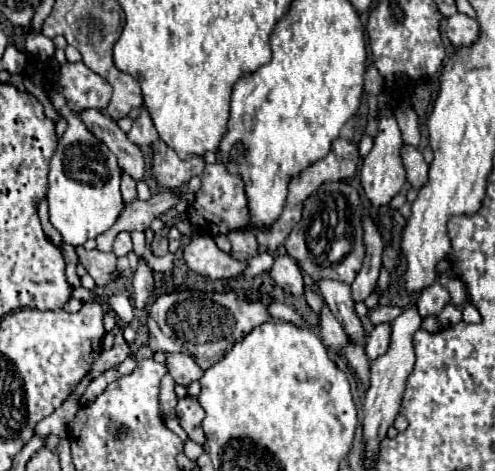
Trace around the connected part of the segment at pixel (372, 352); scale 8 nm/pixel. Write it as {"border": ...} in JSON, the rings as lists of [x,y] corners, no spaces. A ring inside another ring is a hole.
{"border":[[[381,323],[371,331],[371,335],[367,337],[367,343],[365,343],[365,353],[367,353],[369,361],[375,361],[377,357],[387,353],[389,337],[391,337],[391,327],[387,323]]]}

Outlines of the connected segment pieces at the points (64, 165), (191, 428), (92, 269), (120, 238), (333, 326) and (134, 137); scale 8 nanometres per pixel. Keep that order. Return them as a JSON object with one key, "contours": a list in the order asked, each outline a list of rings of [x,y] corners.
{"contours":[[[[57,59],[45,61],[49,75],[53,77],[53,107],[57,113],[63,115],[67,121],[67,131],[59,139],[57,151],[51,157],[51,169],[49,169],[49,221],[51,225],[61,233],[63,243],[69,243],[73,247],[83,245],[87,239],[95,239],[97,235],[105,233],[113,227],[117,221],[123,199],[119,191],[119,163],[117,157],[77,119],[77,115],[69,109],[65,97],[57,91],[57,79],[59,79],[59,63]]],[[[181,397],[177,399],[177,421],[179,425],[185,429],[185,433],[189,435],[191,441],[203,445],[205,443],[205,433],[201,427],[201,419],[203,419],[203,407],[199,405],[197,397]]],[[[77,247],[79,263],[87,269],[87,273],[93,277],[97,287],[103,287],[111,283],[111,273],[117,263],[117,257],[113,253],[103,253],[103,251],[85,251],[83,247]]],[[[123,231],[123,233],[117,235],[117,239],[115,239],[115,243],[113,243],[113,253],[115,253],[117,257],[123,257],[123,255],[127,255],[129,251],[133,251],[131,233],[129,233],[129,231]]],[[[327,305],[321,307],[321,333],[319,335],[327,347],[333,347],[339,353],[345,351],[345,337],[347,335]]],[[[145,105],[141,107],[139,117],[133,121],[133,127],[131,127],[131,131],[127,133],[127,137],[129,137],[135,145],[139,145],[139,147],[149,147],[151,143],[155,143],[155,141],[159,139],[157,131],[155,131],[155,125],[153,125],[153,121],[151,121],[151,115],[149,115],[149,111],[147,111]]]]}

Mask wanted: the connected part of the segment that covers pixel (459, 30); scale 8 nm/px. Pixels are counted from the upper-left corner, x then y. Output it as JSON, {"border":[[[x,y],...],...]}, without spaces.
{"border":[[[455,13],[447,23],[447,37],[455,47],[469,47],[479,39],[479,23],[463,13]]]}

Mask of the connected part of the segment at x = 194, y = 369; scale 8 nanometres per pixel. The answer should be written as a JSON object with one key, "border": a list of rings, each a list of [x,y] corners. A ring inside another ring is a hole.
{"border":[[[165,353],[165,367],[169,375],[175,379],[175,383],[185,387],[195,379],[201,379],[203,375],[201,367],[185,353]]]}

